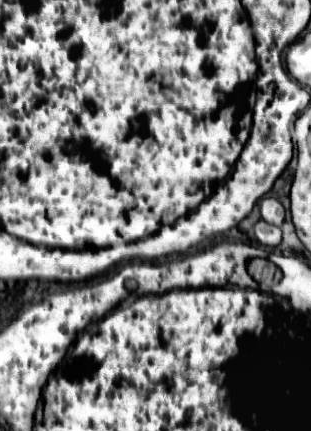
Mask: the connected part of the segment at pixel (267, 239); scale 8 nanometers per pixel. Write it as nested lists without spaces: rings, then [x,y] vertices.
[[[261,219],[255,223],[255,237],[261,245],[277,247],[281,243],[281,229],[275,225],[269,225],[267,221]]]

